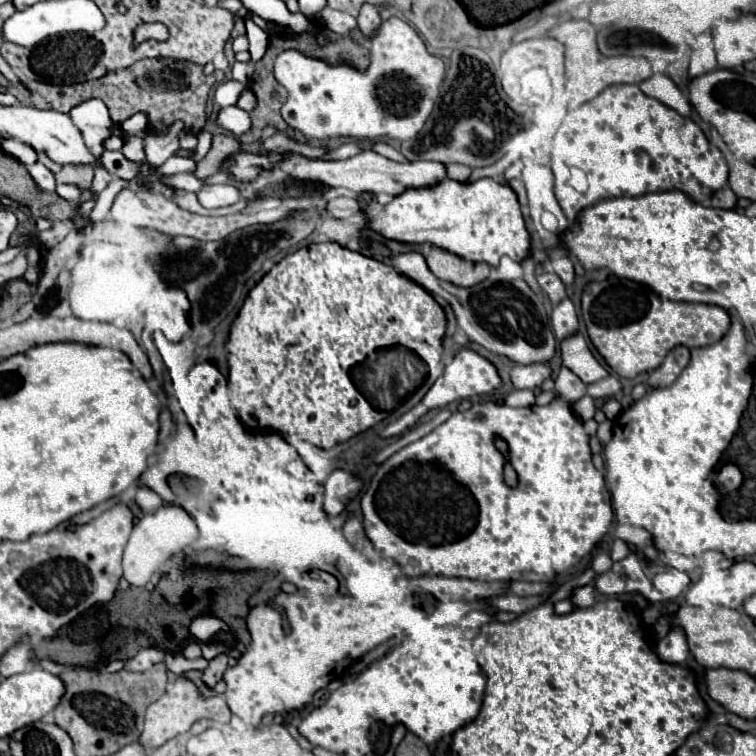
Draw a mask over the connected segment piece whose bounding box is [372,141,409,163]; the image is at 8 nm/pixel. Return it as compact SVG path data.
M376 142L375 145L373 145L373 151L387 157L390 160L399 162L399 163L406 163L409 162L405 157L395 148L388 145L385 142Z

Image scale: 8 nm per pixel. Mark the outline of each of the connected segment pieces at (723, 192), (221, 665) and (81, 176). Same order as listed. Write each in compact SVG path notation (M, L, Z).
M729 187L715 191L711 197L711 207L717 207L717 209L733 209L735 203L737 203L737 197Z
M221 653L221 655L217 655L215 659L209 661L209 667L203 671L203 681L209 687L215 687L215 683L223 679L223 673L227 669L227 661L229 661L229 657L225 653Z
M65 165L61 167L59 173L55 173L57 183L71 183L77 185L79 189L91 189L95 173L89 173L87 165Z

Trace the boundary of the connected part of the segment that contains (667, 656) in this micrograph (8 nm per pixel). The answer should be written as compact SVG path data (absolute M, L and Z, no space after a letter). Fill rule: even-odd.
M677 625L671 627L671 631L657 643L655 653L665 663L683 663L687 659L687 655L689 655L687 637L685 637L683 629L679 629Z

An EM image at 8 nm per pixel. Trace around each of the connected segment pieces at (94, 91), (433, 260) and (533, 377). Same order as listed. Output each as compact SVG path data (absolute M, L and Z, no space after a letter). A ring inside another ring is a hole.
M143 59L143 61L137 61L133 67L121 69L117 73L109 73L101 77L99 81L81 83L81 99L89 99L89 97L103 99L115 123L123 123L133 113L145 111L151 121L151 131L155 133L169 129L169 125L175 119L183 119L185 123L183 133L197 135L207 121L207 113L205 113L207 95L213 83L219 83L221 79L223 79L221 71L205 75L203 67L191 61Z
M433 247L429 251L427 265L439 279L455 283L459 287L473 287L485 281L489 275L487 263L471 263L439 247Z
M543 363L533 365L515 365L511 369L511 383L515 389L535 389L539 387L547 377L551 377L551 371Z

